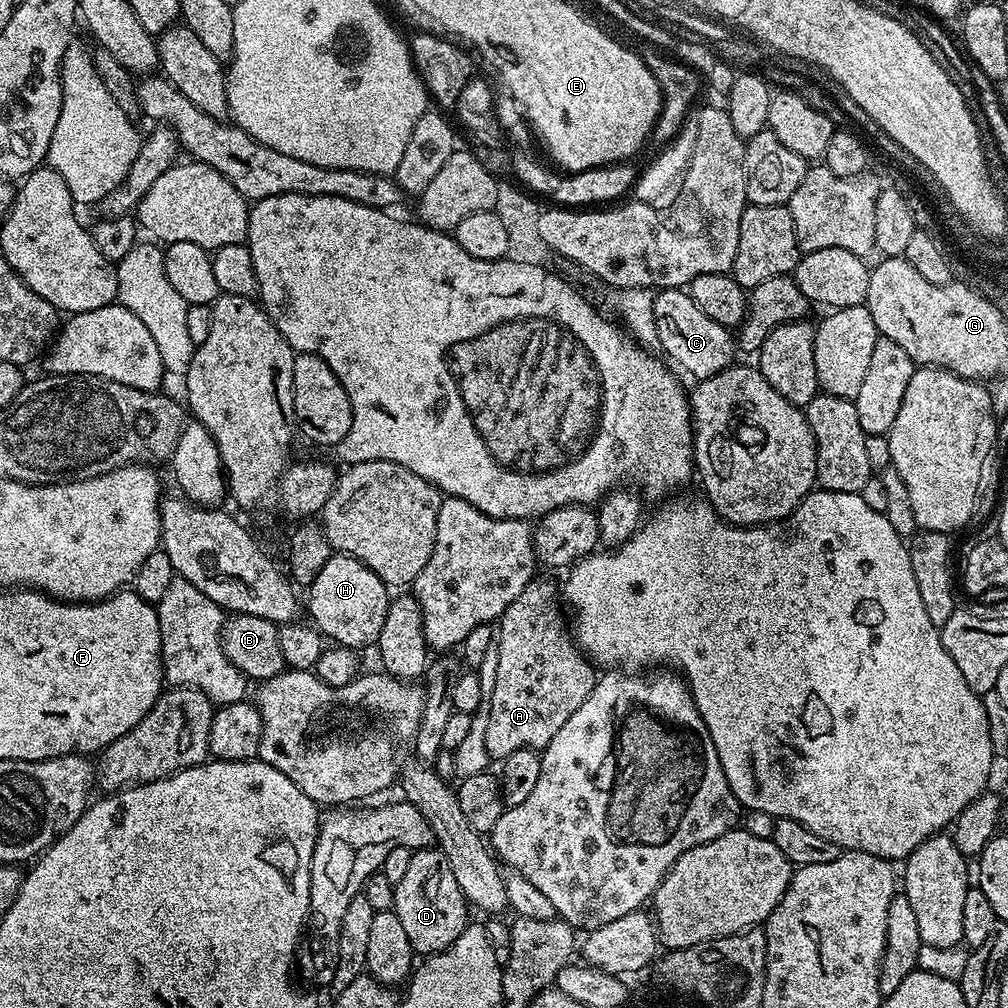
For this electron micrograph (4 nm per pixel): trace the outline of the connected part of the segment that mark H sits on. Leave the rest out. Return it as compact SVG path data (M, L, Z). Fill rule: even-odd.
M334 554L326 562L326 566L322 566L318 578L307 585L306 592L306 612L312 615L311 623L333 645L357 650L371 649L375 645L378 634L382 634L382 622L386 622L390 589L361 560L353 556Z

